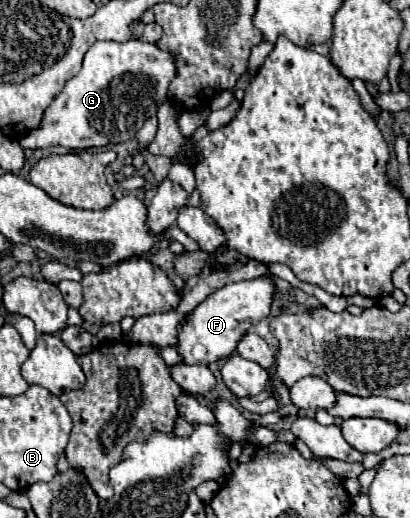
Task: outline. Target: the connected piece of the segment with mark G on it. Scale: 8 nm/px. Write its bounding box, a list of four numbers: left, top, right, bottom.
[20,38,176,150]

